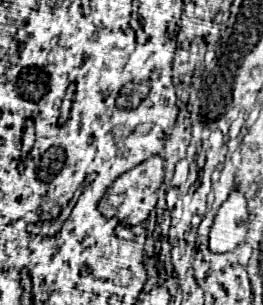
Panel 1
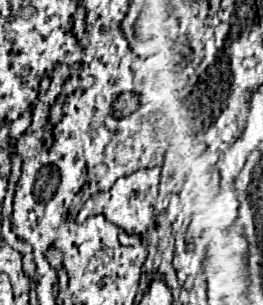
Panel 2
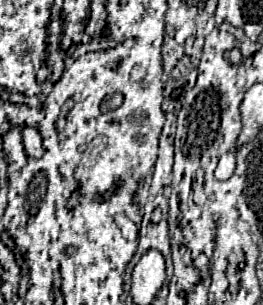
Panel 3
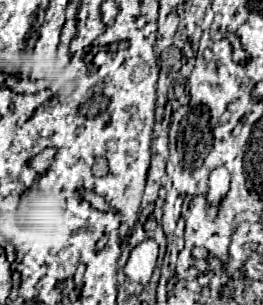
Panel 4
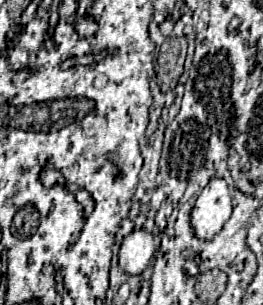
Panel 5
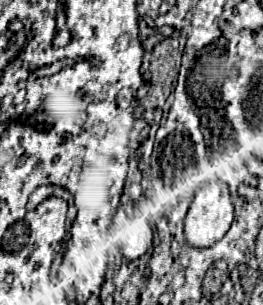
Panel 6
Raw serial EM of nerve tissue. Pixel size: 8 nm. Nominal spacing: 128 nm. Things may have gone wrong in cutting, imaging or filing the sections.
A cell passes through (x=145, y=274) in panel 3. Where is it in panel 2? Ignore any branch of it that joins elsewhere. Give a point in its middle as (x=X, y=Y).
(x=157, y=302)

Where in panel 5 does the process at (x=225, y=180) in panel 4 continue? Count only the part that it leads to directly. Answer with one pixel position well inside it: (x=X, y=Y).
(x=214, y=207)

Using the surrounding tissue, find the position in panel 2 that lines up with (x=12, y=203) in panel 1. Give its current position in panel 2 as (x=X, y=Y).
(x=14, y=210)

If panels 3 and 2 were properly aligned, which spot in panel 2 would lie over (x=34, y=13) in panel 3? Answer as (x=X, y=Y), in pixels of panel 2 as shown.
(x=36, y=20)

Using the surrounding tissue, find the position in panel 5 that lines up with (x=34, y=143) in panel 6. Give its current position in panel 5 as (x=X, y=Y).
(x=39, y=140)

